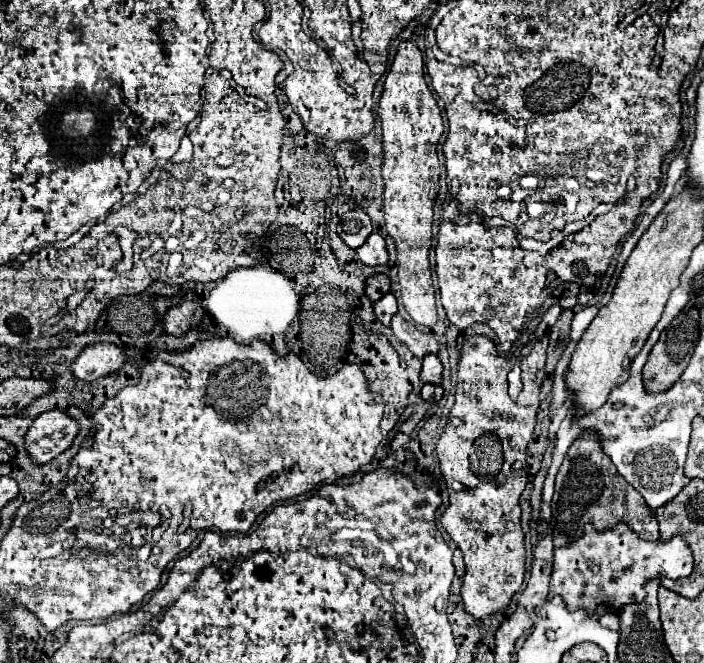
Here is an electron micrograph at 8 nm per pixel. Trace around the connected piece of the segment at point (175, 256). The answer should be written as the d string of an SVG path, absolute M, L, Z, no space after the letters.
M165 250L165 252L169 252L169 262L167 262L167 276L171 276L169 284L177 284L173 282L173 276L183 262L183 254L189 254L189 250Z

